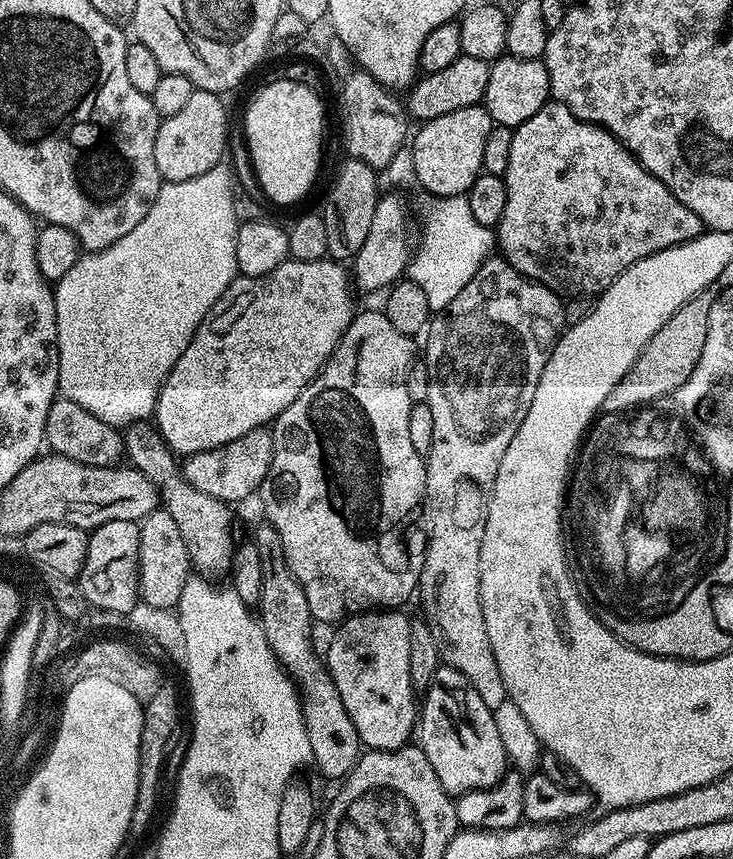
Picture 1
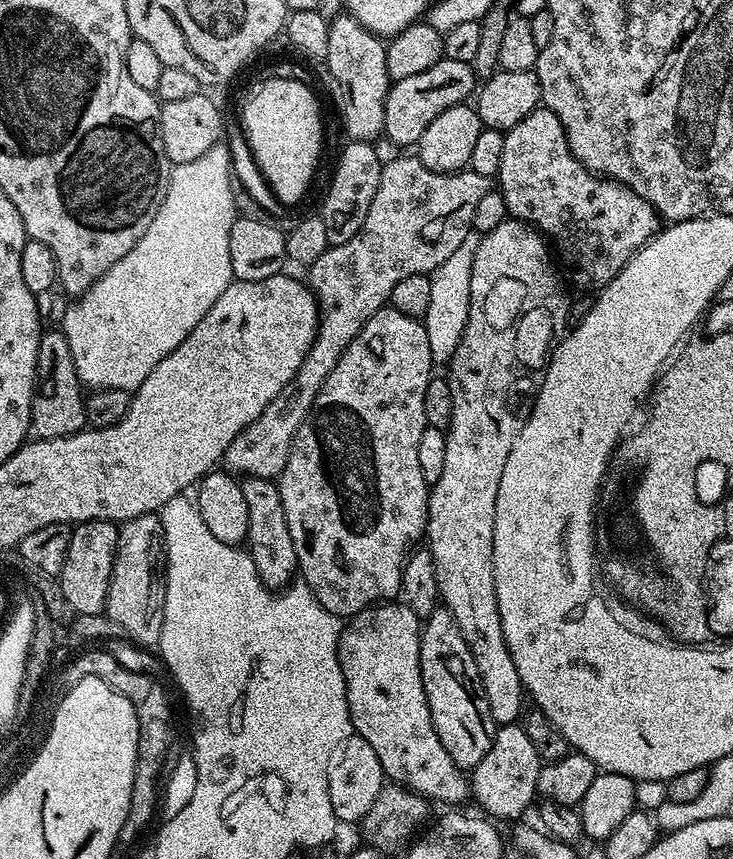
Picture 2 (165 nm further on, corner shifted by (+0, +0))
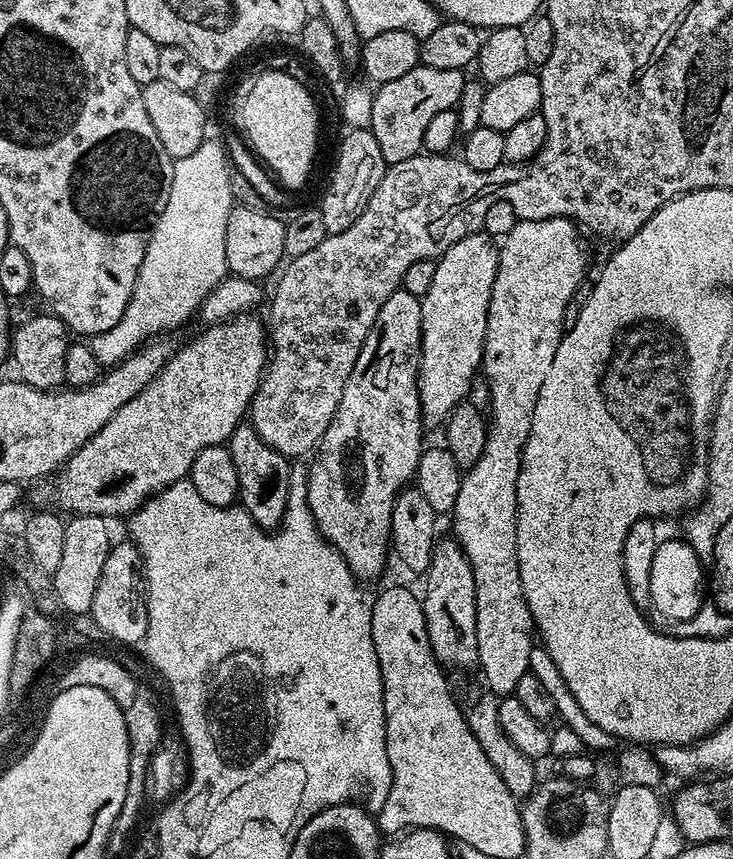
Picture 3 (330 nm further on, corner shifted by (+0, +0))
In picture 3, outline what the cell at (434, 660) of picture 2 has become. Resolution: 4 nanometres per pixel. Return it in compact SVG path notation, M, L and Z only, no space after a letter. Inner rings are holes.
M437 539L432 561L426 573L428 581L422 591L426 630L436 661L445 669L468 668L479 665L478 618L476 617L476 591L474 574L466 554L455 539Z

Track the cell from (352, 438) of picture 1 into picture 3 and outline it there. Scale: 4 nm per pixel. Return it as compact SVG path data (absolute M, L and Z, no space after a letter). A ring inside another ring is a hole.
M398 290L382 302L382 310L378 310L378 318L358 354L358 362L354 362L354 370L350 378L346 378L346 390L342 390L342 402L338 402L338 410L334 410L334 418L330 426L326 426L326 434L320 439L316 461L308 468L308 507L316 518L316 523L324 533L328 543L344 555L344 561L349 564L357 577L364 582L372 582L376 575L384 568L388 556L390 560L390 537L392 534L392 511L398 494L413 483L416 467L420 461L420 454L426 447L424 432L426 425L420 414L420 391L418 390L418 374L420 373L420 347L422 346L422 306L420 297L409 292Z

